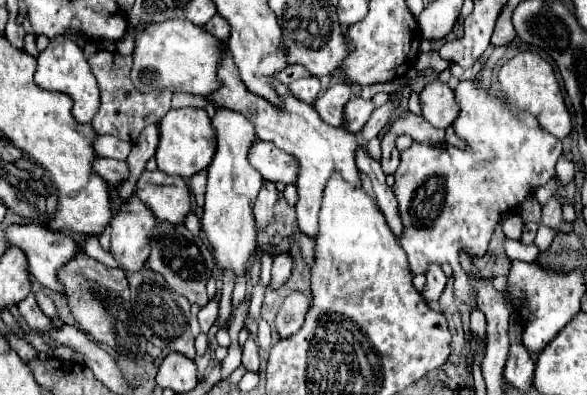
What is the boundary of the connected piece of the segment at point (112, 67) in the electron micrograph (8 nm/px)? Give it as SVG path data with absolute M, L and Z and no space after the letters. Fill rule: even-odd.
M98 50L96 54L92 54L88 58L88 64L98 80L100 86L100 96L102 102L106 106L100 106L100 110L96 112L94 120L90 122L90 126L94 128L96 134L112 134L120 140L126 142L136 142L138 134L148 126L148 124L156 124L158 118L162 118L172 106L170 106L170 98L172 92L162 90L162 92L150 92L150 94L140 94L138 90L134 90L132 80L130 80L130 66L132 66L132 58L122 58L112 52L106 50Z

